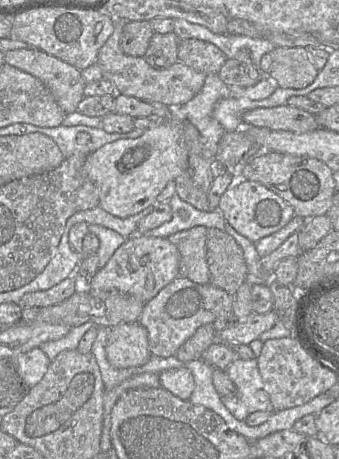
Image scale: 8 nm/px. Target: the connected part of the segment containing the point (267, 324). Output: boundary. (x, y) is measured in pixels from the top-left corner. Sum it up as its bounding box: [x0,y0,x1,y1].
[215,311,279,345]

